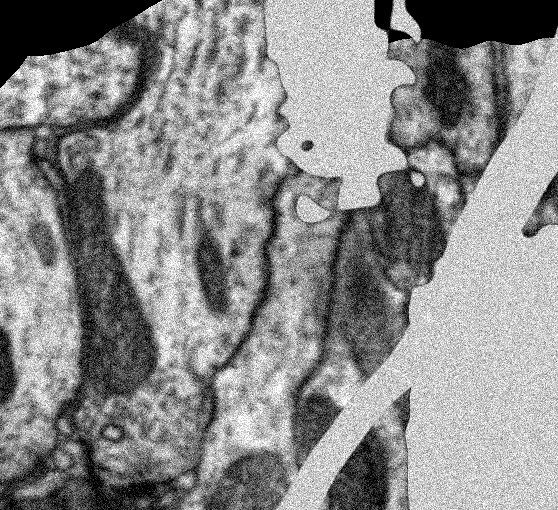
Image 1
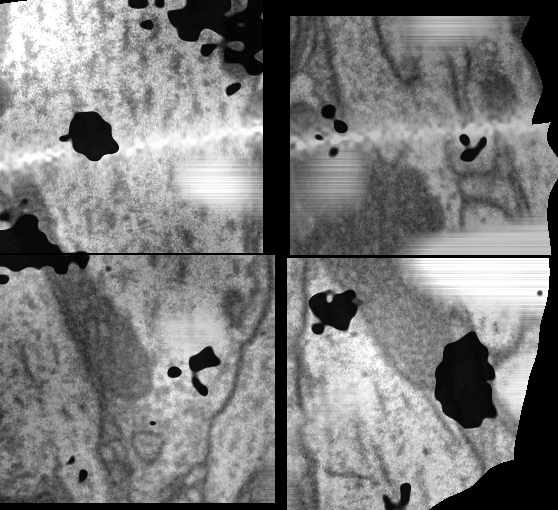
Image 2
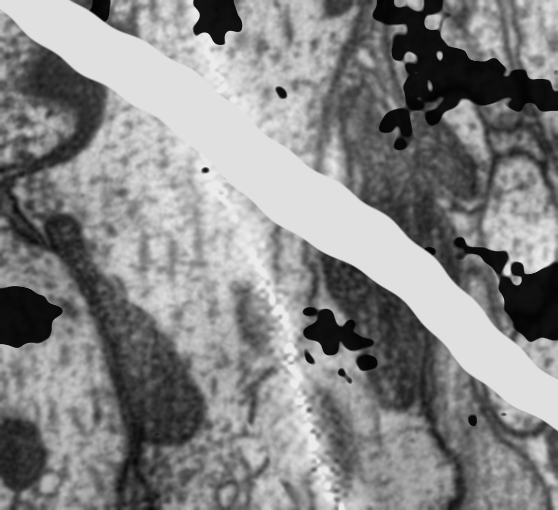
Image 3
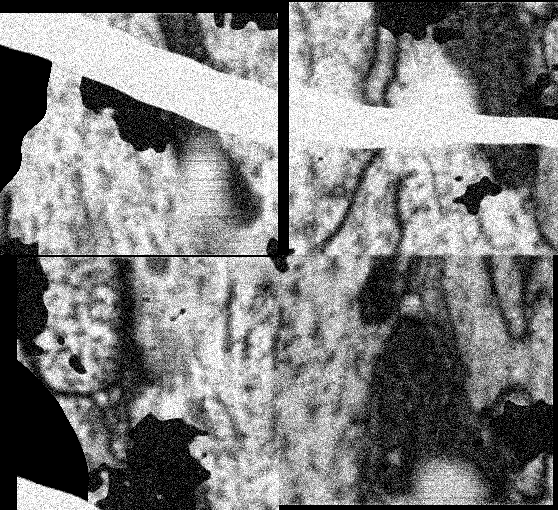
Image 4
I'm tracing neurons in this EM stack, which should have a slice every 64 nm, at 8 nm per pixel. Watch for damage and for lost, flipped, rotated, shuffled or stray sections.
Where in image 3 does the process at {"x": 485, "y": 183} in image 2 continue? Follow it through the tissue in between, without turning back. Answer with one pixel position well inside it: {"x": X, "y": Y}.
{"x": 523, "y": 140}

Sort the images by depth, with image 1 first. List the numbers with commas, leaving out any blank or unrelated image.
1, 3, 2, 4

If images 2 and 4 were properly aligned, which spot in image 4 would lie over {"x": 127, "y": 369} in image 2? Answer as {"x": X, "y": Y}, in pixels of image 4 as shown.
{"x": 231, "y": 196}

